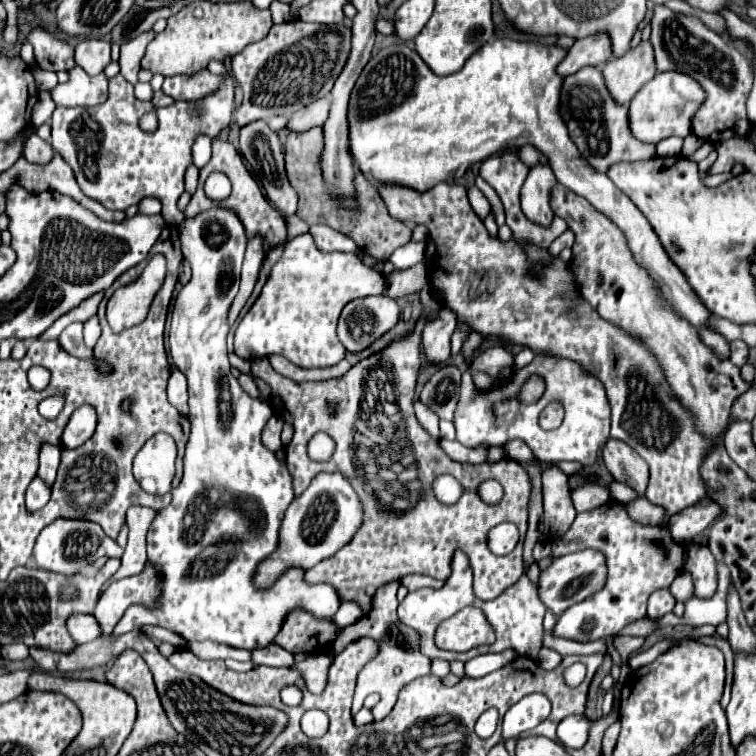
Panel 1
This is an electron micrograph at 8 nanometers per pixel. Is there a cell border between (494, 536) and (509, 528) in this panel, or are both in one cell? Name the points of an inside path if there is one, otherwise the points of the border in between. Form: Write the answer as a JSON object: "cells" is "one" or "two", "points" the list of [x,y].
{"cells":"one","points":[[504,536]]}

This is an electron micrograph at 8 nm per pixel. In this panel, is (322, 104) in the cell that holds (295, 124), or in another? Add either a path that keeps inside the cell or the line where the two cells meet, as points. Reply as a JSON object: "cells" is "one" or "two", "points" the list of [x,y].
{"cells":"one","points":[[308,117]]}

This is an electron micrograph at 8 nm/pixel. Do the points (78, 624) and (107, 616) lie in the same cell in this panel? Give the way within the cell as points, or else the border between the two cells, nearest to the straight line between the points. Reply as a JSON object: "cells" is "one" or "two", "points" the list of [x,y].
{"cells":"two","points":[[93,614],[93,616],[98,620],[99,626],[103,627],[101,632],[101,638]]}

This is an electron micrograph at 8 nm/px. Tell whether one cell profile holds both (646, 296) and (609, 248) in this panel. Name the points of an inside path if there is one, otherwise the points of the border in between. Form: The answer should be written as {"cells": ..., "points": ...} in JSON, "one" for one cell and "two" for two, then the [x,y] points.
{"cells":"one","points":[[630,273]]}

